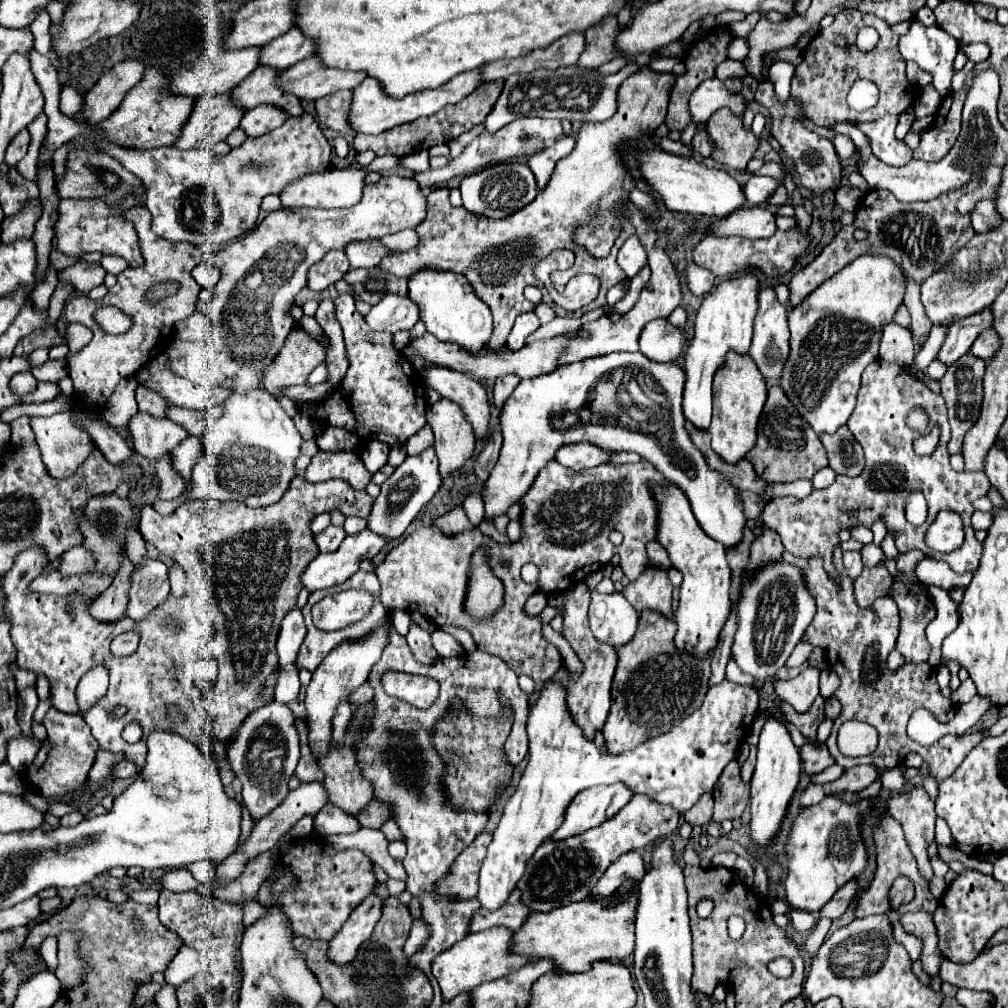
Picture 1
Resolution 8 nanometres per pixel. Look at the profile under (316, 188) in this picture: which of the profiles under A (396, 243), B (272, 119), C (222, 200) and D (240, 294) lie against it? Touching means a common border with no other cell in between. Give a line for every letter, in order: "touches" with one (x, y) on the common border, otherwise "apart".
A: apart
B: apart
C: touches (303, 176)
D: touches (327, 208)

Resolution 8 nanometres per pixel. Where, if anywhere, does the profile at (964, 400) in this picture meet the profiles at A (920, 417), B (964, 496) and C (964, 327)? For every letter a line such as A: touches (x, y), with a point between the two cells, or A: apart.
A: apart
B: touches (950, 436)
C: touches (957, 360)

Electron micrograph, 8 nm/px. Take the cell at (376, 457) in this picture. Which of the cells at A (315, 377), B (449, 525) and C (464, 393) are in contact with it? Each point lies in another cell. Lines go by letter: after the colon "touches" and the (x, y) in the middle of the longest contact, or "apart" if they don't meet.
A: apart
B: apart
C: apart

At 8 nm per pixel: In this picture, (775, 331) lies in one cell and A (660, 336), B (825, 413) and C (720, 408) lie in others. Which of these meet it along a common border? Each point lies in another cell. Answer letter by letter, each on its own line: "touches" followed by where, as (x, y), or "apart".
A: apart
B: touches (789, 346)
C: touches (757, 368)

